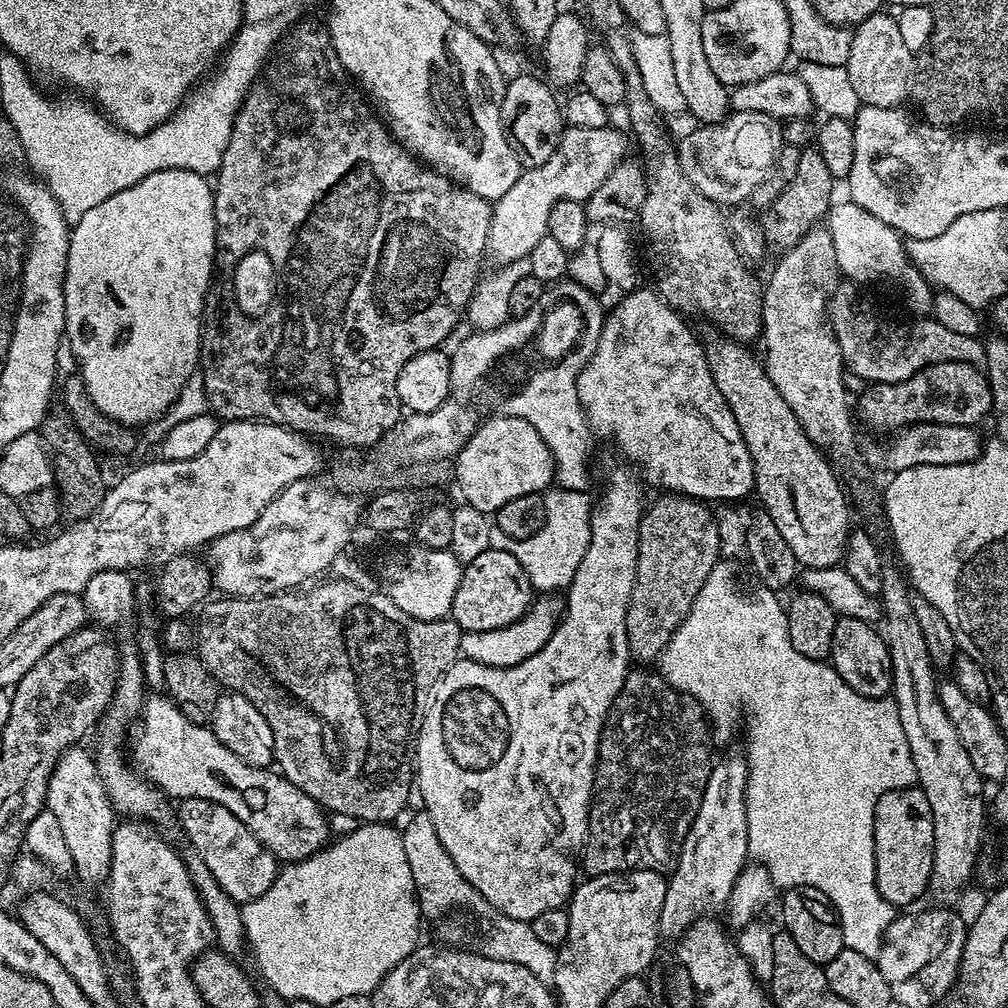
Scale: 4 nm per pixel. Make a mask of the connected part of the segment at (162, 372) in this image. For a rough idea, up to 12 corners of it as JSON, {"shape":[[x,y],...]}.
{"shape":[[158,170],[71,225],[85,394],[151,424],[197,375],[213,185]]}

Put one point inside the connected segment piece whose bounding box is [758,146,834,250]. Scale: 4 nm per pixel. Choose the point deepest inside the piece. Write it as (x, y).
(803, 205)

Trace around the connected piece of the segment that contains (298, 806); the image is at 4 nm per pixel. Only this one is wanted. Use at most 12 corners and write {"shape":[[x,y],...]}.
{"shape":[[171,699],[138,713],[131,761],[176,802],[226,806],[280,862],[329,843],[329,817],[242,762]]}

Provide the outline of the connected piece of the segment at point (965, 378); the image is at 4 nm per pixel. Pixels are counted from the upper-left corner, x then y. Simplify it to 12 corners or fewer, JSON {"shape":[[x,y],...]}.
{"shape":[[931,364],[872,384],[860,414],[891,434],[909,424],[976,426],[992,411],[988,377]]}

